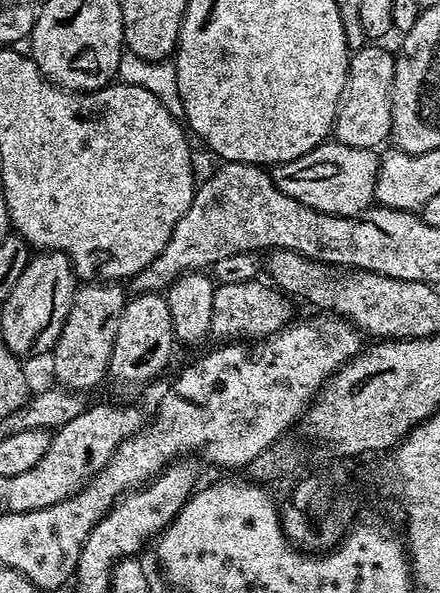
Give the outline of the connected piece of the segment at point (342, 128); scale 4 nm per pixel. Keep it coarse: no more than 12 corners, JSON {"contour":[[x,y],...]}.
{"contour":[[393,50],[348,59],[335,140],[359,149],[392,135]]}

